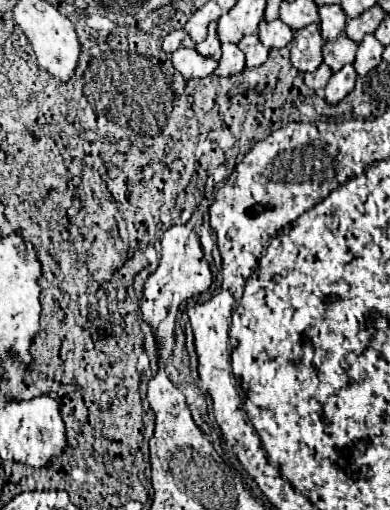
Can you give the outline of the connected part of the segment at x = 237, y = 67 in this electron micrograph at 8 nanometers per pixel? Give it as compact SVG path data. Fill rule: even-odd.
M224 43L222 45L222 59L218 63L218 69L214 71L216 75L234 75L240 73L244 69L244 57L242 51L238 49L238 45L234 43Z

